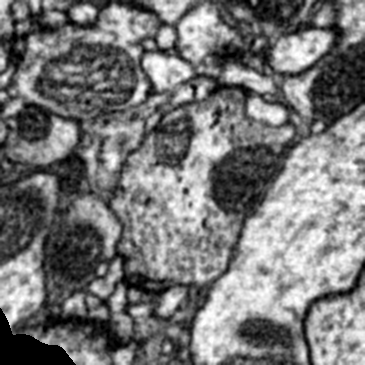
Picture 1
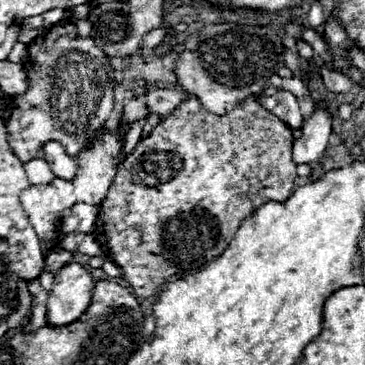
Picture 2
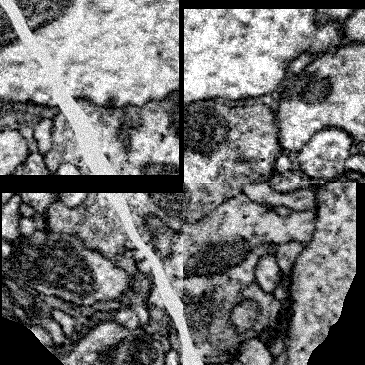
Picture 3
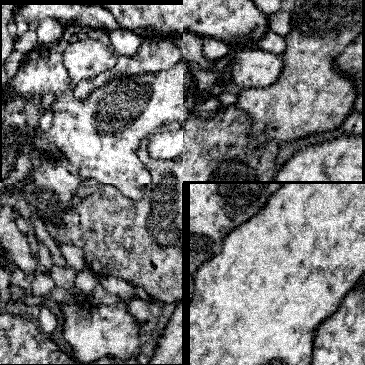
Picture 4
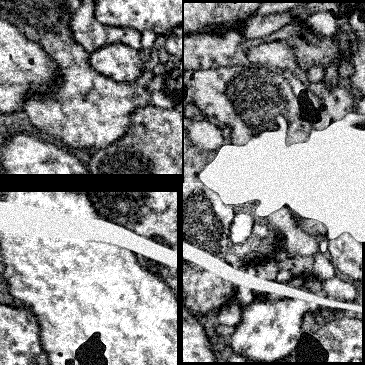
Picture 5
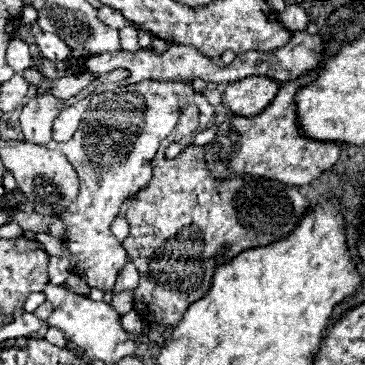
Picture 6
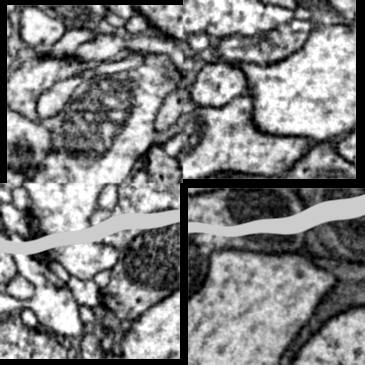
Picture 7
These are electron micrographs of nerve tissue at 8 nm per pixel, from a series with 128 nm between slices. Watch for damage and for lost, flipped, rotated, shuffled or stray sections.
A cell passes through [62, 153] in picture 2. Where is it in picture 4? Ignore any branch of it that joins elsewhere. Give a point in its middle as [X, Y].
[126, 42]

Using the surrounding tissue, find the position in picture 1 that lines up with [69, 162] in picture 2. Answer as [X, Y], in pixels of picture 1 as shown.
[154, 64]

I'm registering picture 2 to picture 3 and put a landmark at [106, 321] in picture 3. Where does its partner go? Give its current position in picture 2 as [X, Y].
[157, 26]

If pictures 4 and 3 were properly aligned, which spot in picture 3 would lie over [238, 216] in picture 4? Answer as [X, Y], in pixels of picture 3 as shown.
[167, 102]

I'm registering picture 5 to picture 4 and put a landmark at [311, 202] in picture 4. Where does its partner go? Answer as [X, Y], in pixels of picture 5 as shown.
[58, 198]

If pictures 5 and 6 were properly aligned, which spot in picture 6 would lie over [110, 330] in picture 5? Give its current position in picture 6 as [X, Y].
[267, 325]

